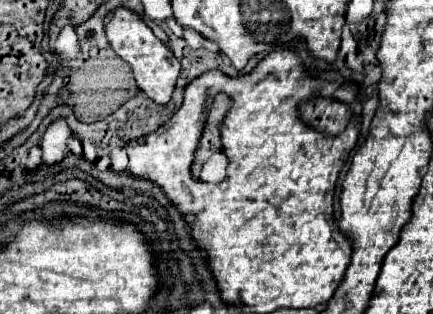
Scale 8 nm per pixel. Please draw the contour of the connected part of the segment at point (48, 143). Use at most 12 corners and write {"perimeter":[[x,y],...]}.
{"perimeter":[[65,120],[47,128],[41,150],[45,166],[67,156],[69,130]]}

